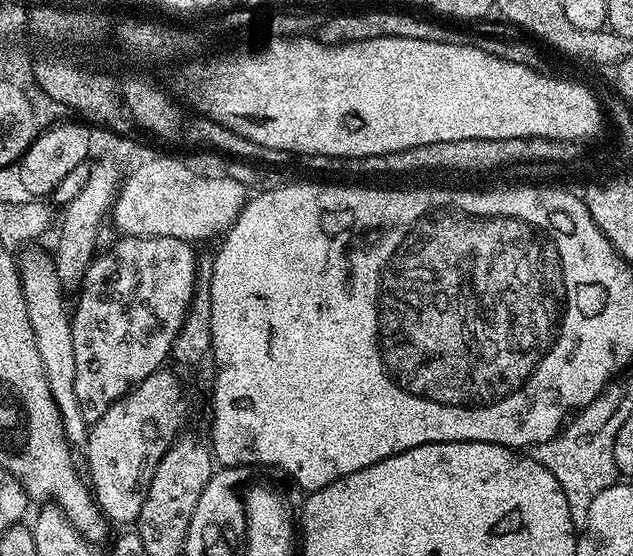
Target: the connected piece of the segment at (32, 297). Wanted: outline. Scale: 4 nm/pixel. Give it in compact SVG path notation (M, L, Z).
M33 246L26 247L19 256L21 289L27 302L27 316L31 318L31 328L35 334L35 344L39 346L39 356L43 358L43 374L47 374L47 386L51 386L51 398L59 406L63 418L63 430L70 445L84 446L89 441L90 425L79 410L79 398L75 394L75 346L73 345L73 322L70 313L65 313L67 290L61 285L53 265L52 255L47 251L36 252Z

